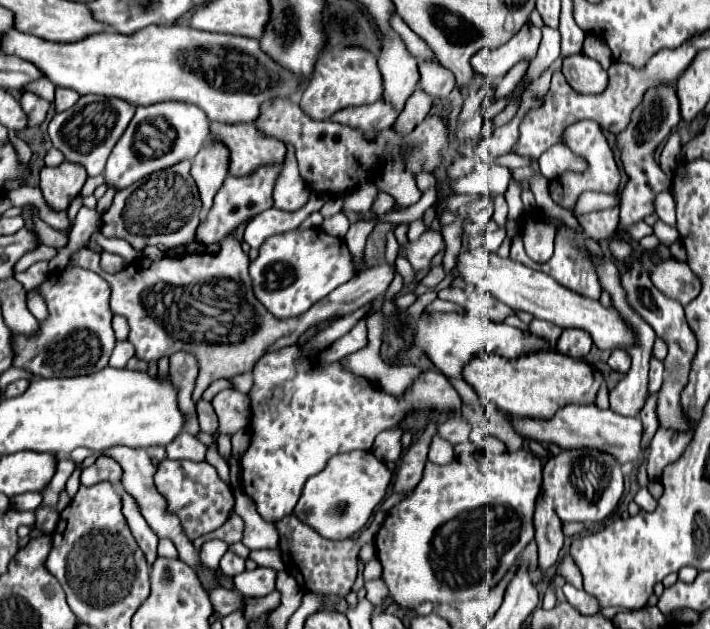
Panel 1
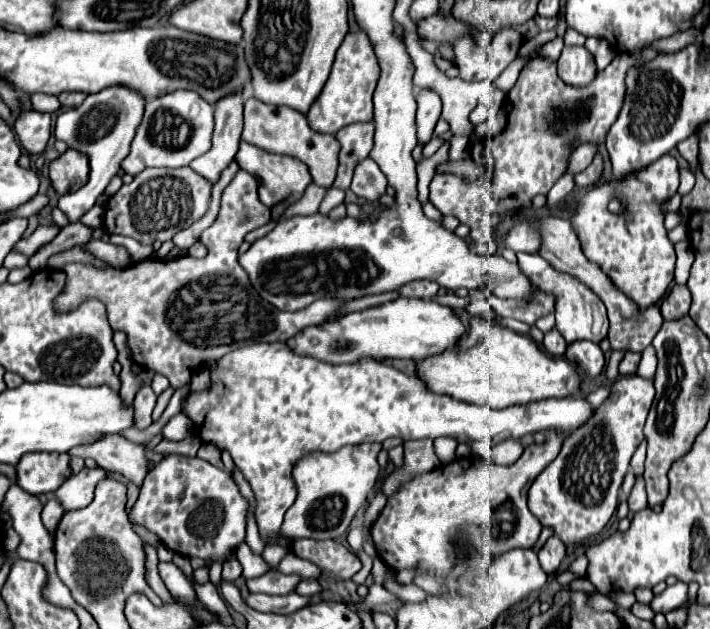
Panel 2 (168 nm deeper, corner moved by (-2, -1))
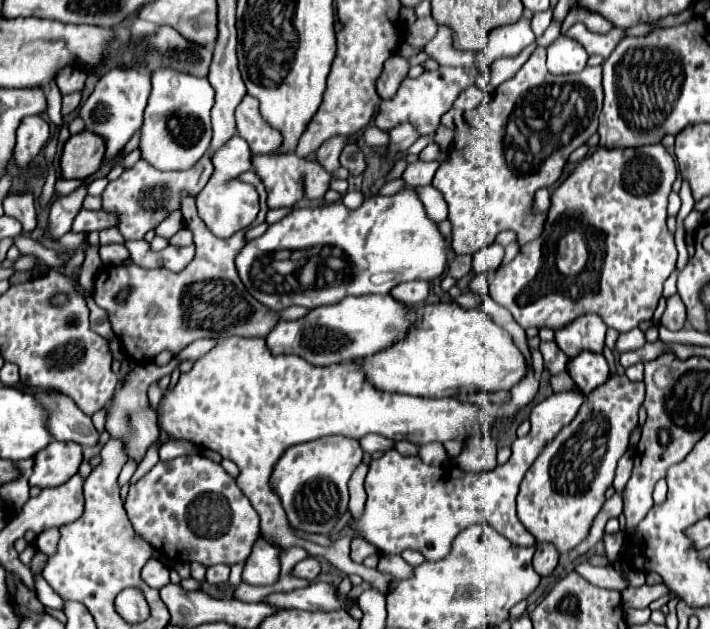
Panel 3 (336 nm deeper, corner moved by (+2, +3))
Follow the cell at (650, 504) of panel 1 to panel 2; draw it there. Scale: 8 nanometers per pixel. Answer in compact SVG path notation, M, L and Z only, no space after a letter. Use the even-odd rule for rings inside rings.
M643 476L635 478L635 486L627 498L627 506L631 508L631 512L639 512L645 508L645 484L643 484Z

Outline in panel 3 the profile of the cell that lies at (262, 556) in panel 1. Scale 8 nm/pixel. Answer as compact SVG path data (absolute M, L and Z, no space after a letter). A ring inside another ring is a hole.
M325 436L289 448L273 470L271 486L281 496L291 526L307 534L329 534L347 512L347 482L361 462L359 440L347 436Z

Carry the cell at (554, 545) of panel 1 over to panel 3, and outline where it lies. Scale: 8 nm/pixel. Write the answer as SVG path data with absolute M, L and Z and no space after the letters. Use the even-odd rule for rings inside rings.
M541 542L535 546L535 556L533 556L533 568L541 574L541 576L549 576L553 572L553 568L557 566L559 560L559 552L557 548L553 548L553 544Z

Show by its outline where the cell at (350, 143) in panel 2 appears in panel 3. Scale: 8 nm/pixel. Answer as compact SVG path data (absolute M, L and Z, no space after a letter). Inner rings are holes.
M333 136L325 140L325 144L321 144L321 148L317 150L317 156L319 156L317 160L329 174L333 174L341 166L339 156L347 144L349 144L349 136Z

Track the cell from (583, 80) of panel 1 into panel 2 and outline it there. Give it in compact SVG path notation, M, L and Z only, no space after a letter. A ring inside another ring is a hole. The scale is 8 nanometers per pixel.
M565 46L559 60L557 60L557 72L561 80L573 86L585 86L589 80L595 78L595 60L583 46Z

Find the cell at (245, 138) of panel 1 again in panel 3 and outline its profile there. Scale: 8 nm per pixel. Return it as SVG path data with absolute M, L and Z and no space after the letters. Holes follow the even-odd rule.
M293 152L287 154L253 154L251 158L253 170L261 178L267 188L267 206L269 208L291 208L301 198L321 198L329 190L331 174L321 168L319 162L295 156Z

